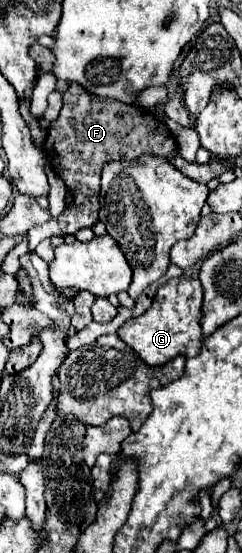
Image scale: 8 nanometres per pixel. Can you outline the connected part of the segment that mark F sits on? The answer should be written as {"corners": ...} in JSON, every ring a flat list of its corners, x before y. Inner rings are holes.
{"corners":[[72,83,62,95,62,103,64,105,58,119,48,127,48,137,44,139,42,151,72,193,72,205,66,207,60,217,50,217,44,225,28,231,30,251,34,251,46,237,72,235,78,229,92,227,98,221,100,173,108,161,134,161,144,153,168,157,176,149,176,141,164,121,150,111,142,111,112,99,102,101,102,97,88,95,88,91,76,83]]}

